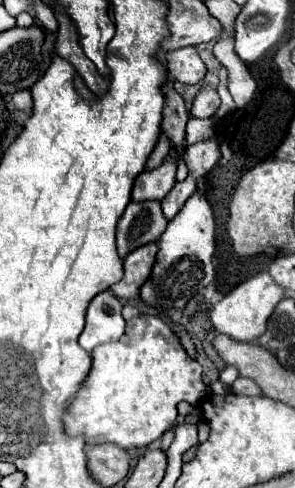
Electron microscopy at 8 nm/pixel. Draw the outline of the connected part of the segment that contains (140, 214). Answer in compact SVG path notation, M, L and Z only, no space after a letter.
M131 201L117 223L117 251L119 257L129 255L137 247L153 243L167 227L161 201Z

